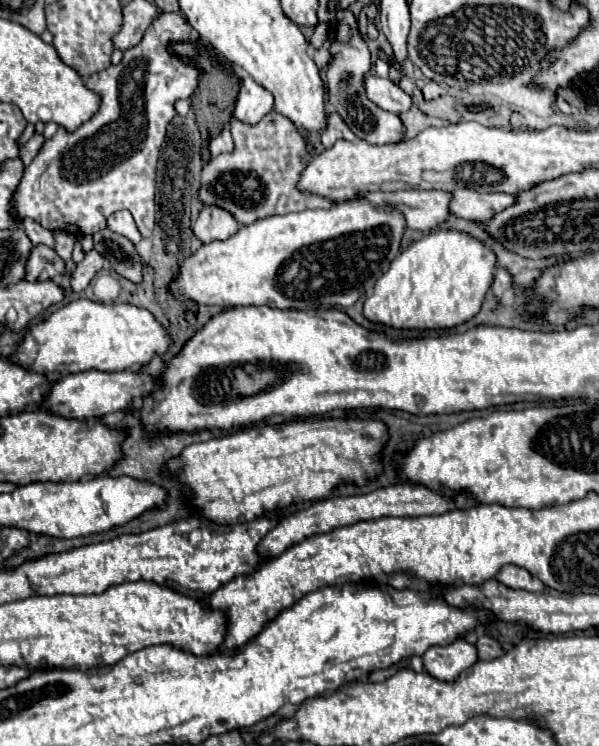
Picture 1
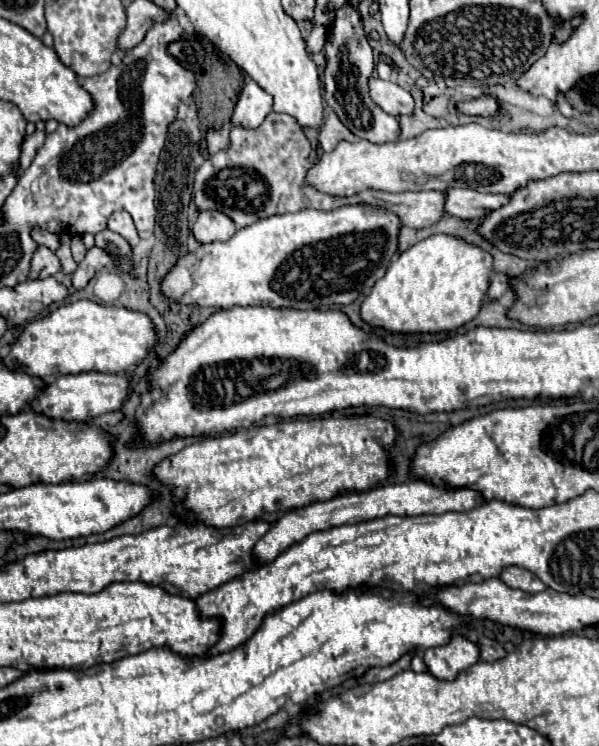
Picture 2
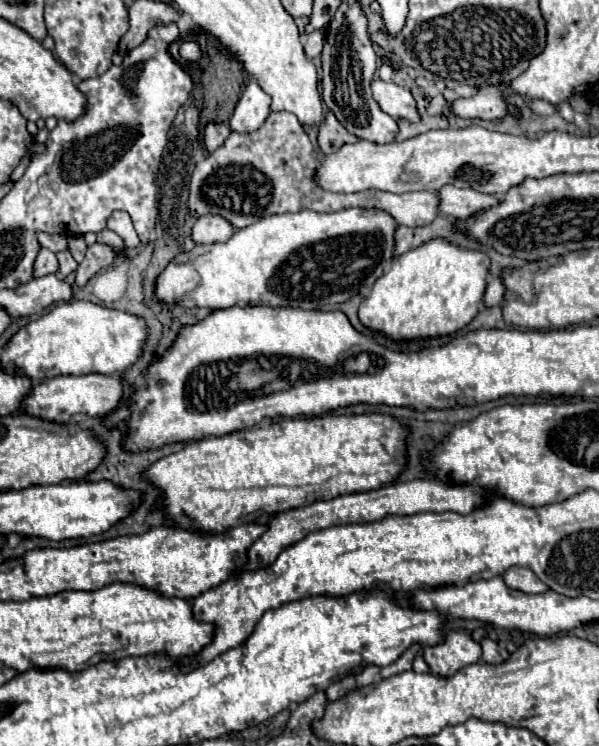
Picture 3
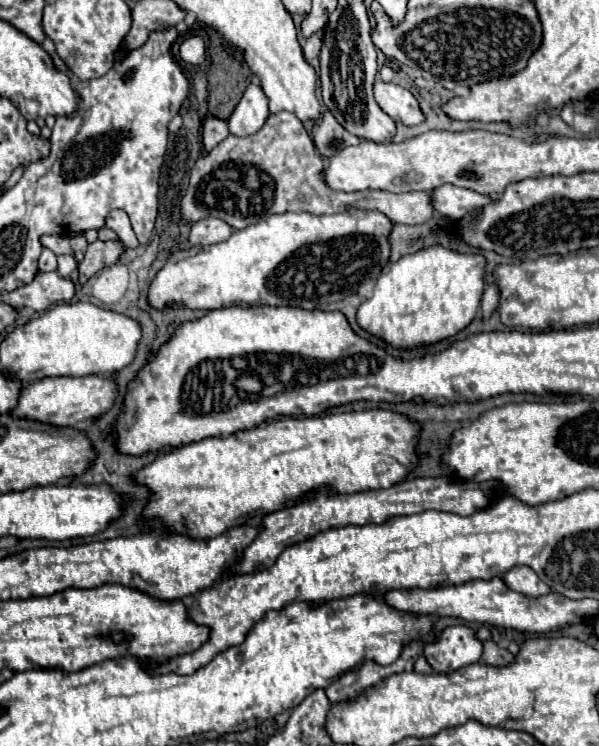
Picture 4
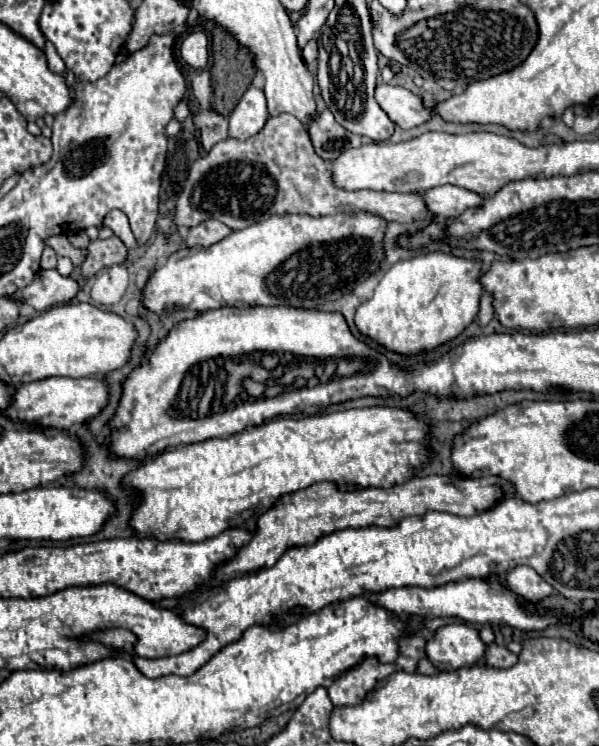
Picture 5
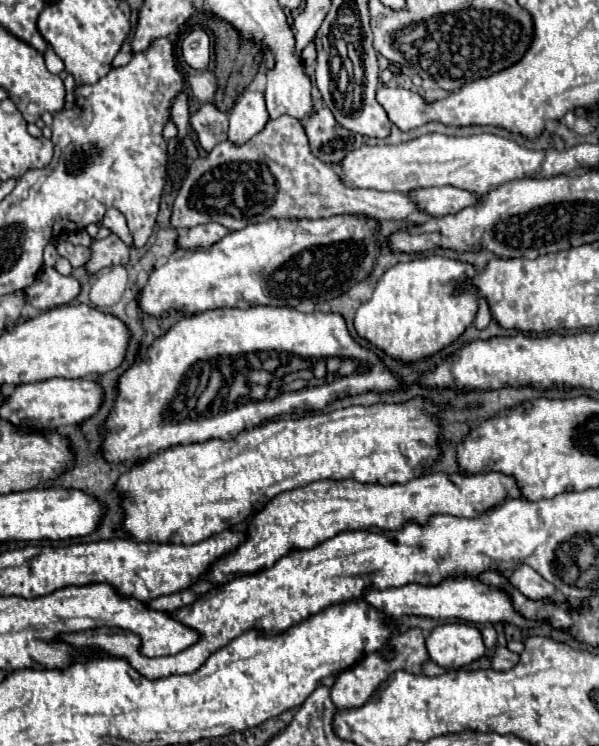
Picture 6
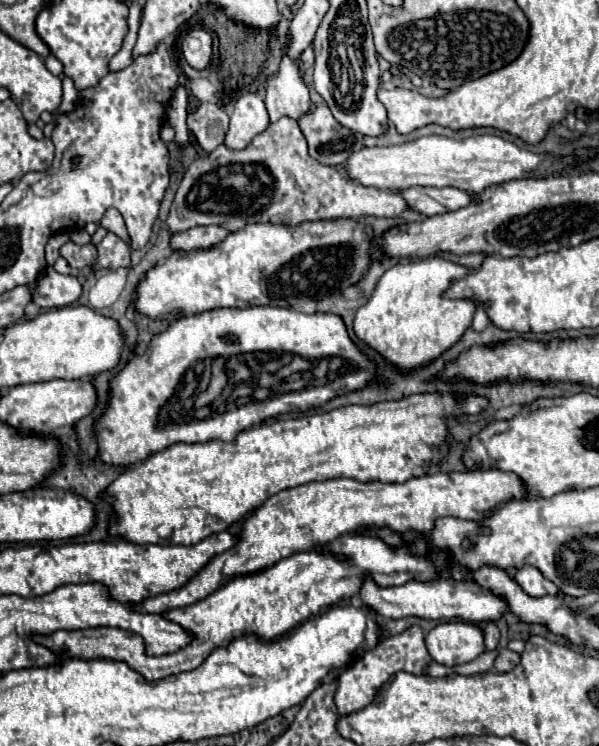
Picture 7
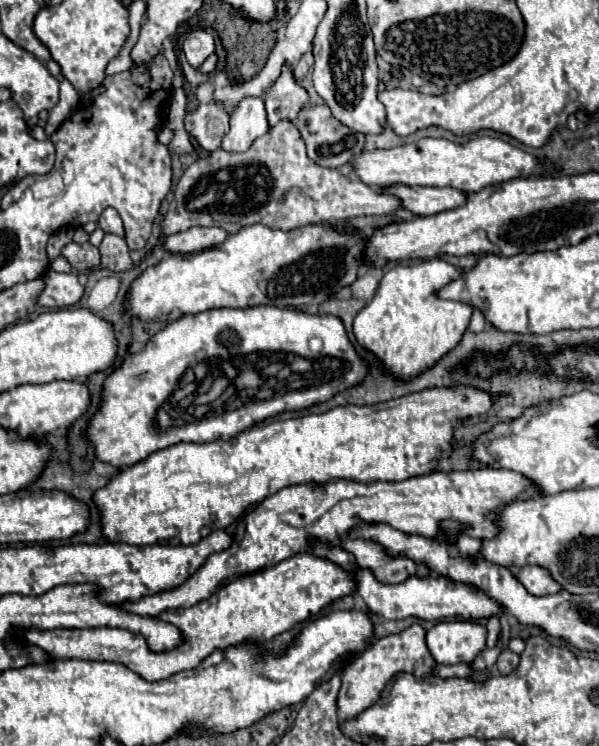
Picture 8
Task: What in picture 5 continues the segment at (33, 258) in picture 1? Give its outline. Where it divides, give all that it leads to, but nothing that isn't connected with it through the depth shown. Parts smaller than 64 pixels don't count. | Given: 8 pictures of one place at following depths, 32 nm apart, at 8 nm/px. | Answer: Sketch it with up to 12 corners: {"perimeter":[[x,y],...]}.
{"perimeter":[[44,248],[40,258],[40,268],[56,268],[56,252]]}

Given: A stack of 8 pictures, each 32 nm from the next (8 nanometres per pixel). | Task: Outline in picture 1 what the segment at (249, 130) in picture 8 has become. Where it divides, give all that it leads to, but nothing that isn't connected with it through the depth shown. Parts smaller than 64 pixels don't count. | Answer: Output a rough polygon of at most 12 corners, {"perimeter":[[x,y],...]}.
{"perimeter":[[242,76],[234,114],[256,124],[274,98],[252,76]]}

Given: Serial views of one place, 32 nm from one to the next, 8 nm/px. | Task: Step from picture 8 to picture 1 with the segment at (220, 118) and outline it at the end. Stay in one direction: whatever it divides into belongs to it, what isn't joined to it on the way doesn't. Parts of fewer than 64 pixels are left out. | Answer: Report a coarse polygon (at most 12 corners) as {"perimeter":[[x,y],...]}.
{"perimeter":[[228,126],[210,140],[212,156],[232,152]]}

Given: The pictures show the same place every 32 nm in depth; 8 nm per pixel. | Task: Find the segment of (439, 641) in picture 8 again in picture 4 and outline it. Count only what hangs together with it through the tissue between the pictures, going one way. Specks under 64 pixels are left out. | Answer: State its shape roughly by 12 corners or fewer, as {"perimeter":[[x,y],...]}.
{"perimeter":[[450,626],[424,646],[438,674],[480,662],[482,642],[468,626]]}

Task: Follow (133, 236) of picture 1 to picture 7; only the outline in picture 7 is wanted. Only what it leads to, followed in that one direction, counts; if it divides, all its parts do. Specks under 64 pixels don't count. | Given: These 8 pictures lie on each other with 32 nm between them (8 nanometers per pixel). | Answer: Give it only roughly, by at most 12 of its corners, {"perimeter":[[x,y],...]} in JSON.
{"perimeter":[[108,208],[100,226],[130,240],[124,218],[116,208]]}

